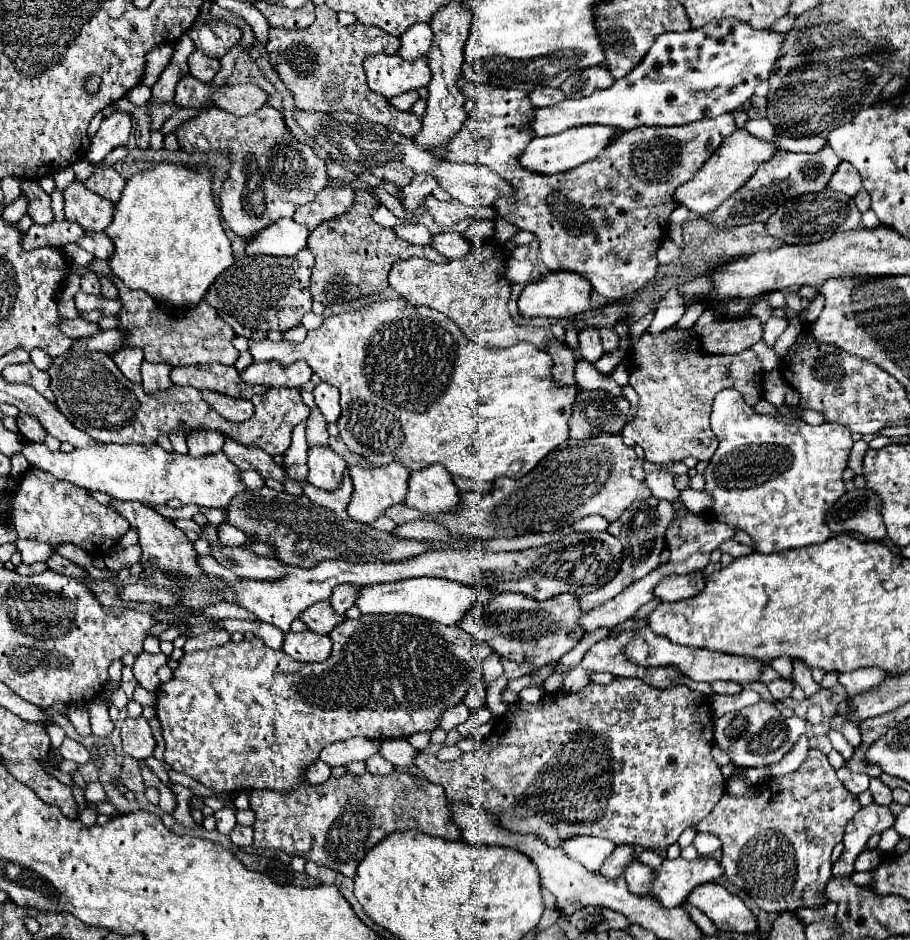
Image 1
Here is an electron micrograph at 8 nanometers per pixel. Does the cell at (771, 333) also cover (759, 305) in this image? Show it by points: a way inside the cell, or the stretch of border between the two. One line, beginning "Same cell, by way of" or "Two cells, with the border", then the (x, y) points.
Two cells, with the border (763, 327), (768, 322), (768, 319), (770, 319), (770, 317), (773, 316)

